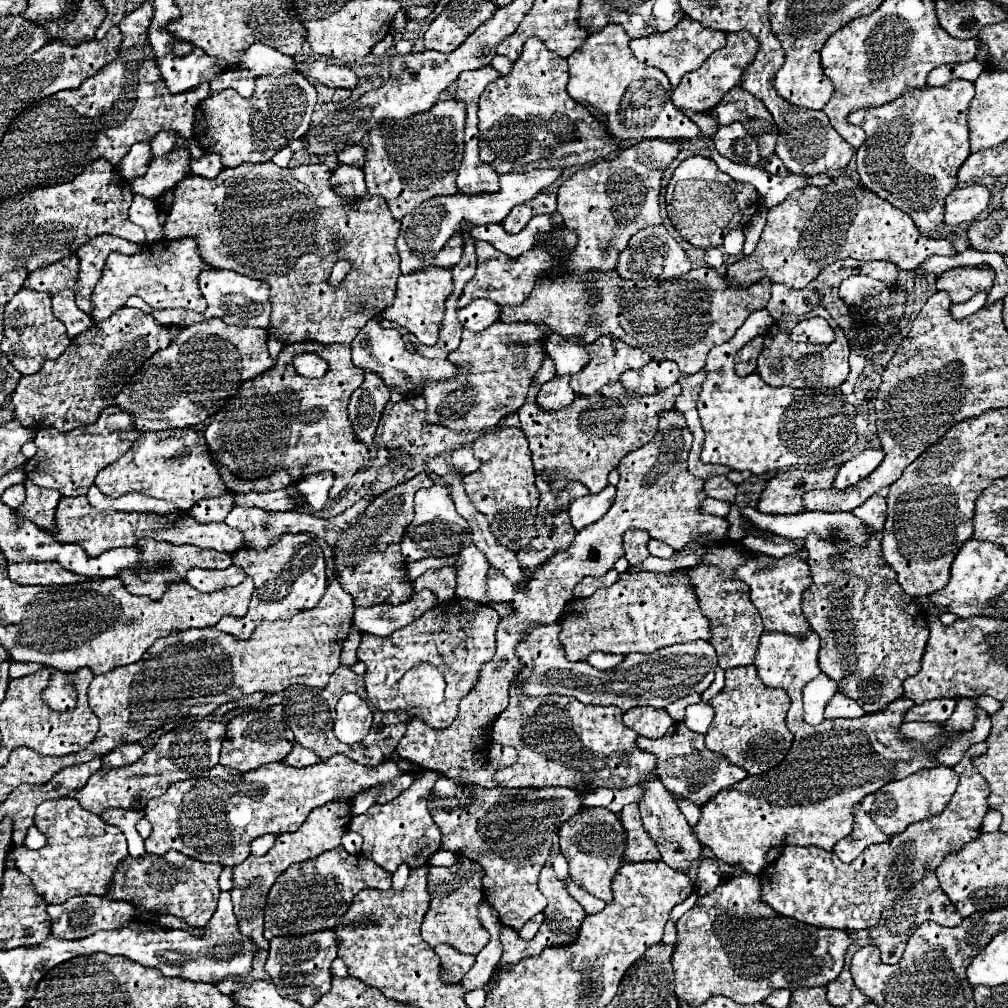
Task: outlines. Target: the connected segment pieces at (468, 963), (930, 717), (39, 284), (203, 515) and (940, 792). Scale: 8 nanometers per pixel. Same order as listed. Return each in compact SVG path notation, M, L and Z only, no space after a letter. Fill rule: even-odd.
M439 944L435 952L441 958L441 972L443 972L441 978L445 978L447 982L459 982L475 962L475 956L463 954L449 944Z
M941 698L941 700L929 700L923 704L915 704L905 712L905 722L913 722L913 720L921 720L921 722L945 722L955 706L957 706L959 698Z
M73 254L69 258L63 258L55 264L49 264L41 270L31 272L25 280L25 286L33 288L33 290L49 292L53 296L65 288L73 290L75 280L77 280L77 272L79 272L79 258Z
M223 496L223 498L209 498L201 500L191 508L191 516L201 522L221 522L225 514L229 514L233 508L233 496Z
M949 766L923 768L923 770L917 770L915 774L907 776L905 780L889 782L883 788L879 788L877 792L867 794L867 798L861 802L861 808L871 816L871 820L881 828L881 832L891 836L891 834L905 830L905 826L909 826L913 822L939 814L945 808L945 804L949 802L949 798L953 796L957 782L959 782L959 776Z

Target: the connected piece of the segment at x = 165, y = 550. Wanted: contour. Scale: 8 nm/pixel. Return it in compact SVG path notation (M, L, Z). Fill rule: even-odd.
M139 540L137 546L145 548L145 562L141 562L141 570L125 570L121 574L121 580L127 584L127 590L131 594L143 594L151 598L161 598L161 594L167 588L167 582L185 582L185 570L193 566L201 568L227 568L231 564L231 554L217 552L217 550L205 550L197 548L193 544L169 544L169 542L157 542L157 540Z

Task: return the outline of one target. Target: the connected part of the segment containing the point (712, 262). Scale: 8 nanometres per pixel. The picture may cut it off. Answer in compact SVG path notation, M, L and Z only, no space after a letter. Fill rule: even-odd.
M720 248L706 250L706 264L710 268L720 269L724 265L724 255Z

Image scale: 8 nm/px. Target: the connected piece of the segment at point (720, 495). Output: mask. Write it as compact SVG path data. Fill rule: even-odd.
M717 476L717 478L709 478L709 480L705 482L705 492L707 492L711 498L731 502L731 506L733 506L733 504L735 504L737 486L735 486L727 476Z

